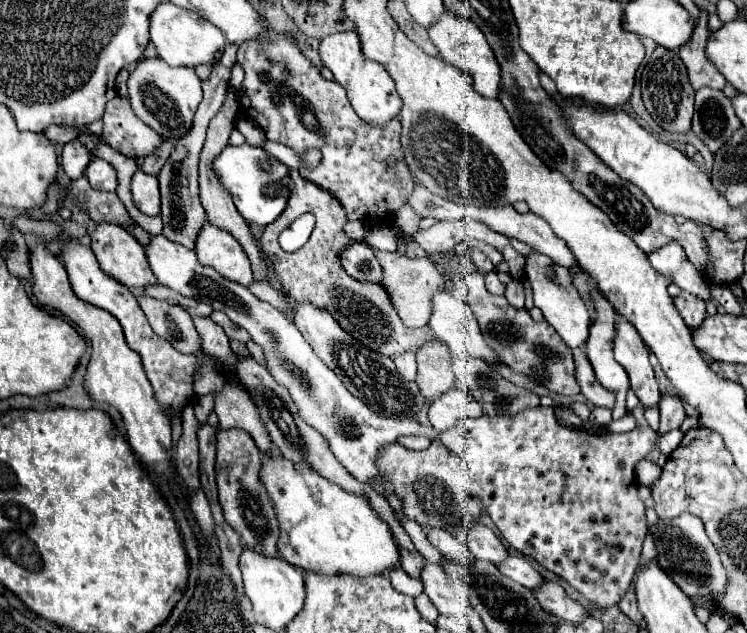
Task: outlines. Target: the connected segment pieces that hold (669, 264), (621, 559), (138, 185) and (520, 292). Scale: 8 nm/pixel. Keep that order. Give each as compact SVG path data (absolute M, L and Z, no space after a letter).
M667 244L665 248L649 252L647 260L657 272L661 272L661 276L671 276L681 290L687 290L701 300L711 298L709 290L701 284L695 266L687 260L685 250L679 244Z
M535 406L535 408L527 408L525 412L519 412L517 416L487 416L487 414L483 414L481 418L461 420L455 428L443 432L439 440L449 452L453 452L455 456L459 456L461 462L465 462L469 476L475 482L475 486L471 486L471 496L481 506L485 506L493 524L501 530L503 538L509 542L511 548L515 548L523 556L539 562L543 568L555 572L563 580L567 580L573 588L577 588L589 602L593 602L599 608L611 608L611 606L617 606L621 602L621 598L627 594L627 590L631 586L631 580L633 580L633 574L637 568L637 560L641 556L641 544L643 544L643 538L647 534L645 502L639 498L639 492L637 492L639 484L635 480L635 466L639 460L649 458L649 454L657 446L657 432L653 428L645 426L645 428L635 428L635 430L623 432L623 434L613 434L613 432L599 434L599 432L589 432L583 428L561 426L557 422L557 416L555 416L551 406Z
M137 170L133 176L133 182L131 182L131 192L133 192L135 206L143 214L159 216L161 202L159 202L159 184L157 184L155 176L149 176L149 174L143 174L141 170Z
M513 278L513 280L507 284L505 298L507 298L509 304L513 304L515 308L523 308L523 306L525 306L525 290L523 290L521 278Z

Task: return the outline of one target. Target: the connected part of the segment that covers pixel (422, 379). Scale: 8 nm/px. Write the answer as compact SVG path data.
M431 340L425 342L425 346L417 348L415 382L427 400L437 398L453 386L455 378L451 372L449 350L445 348L445 344L441 344L441 340Z

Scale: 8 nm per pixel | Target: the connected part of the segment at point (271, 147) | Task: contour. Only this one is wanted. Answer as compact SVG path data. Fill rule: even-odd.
M263 140L259 144L259 148L265 148L265 152L271 152L271 156L275 156L277 160L281 160L285 166L297 170L303 162L301 158L291 150L291 148L285 148L283 144L277 144L277 142L271 142L271 140Z

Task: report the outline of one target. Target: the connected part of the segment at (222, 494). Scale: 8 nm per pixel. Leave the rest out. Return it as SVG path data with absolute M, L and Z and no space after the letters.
M233 428L233 430L219 430L215 434L215 442L217 442L215 474L217 474L219 504L223 508L223 516L241 534L243 546L253 548L267 556L277 556L277 534L279 534L277 520L269 504L267 492L257 478L261 466L261 454L253 438L245 430Z

